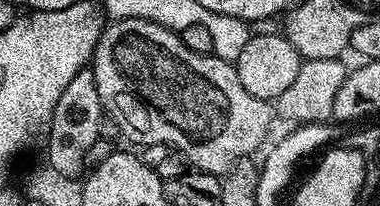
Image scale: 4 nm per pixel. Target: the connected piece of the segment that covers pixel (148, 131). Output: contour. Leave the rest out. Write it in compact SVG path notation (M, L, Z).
M115 20L104 29L103 35L99 37L99 43L95 49L95 57L90 63L89 69L95 74L97 84L97 96L101 96L104 115L108 119L115 121L115 126L131 142L139 142L140 147L152 146L153 144L169 144L177 147L184 158L194 169L201 170L205 174L222 176L227 171L233 169L236 162L244 161L251 153L262 144L267 138L267 133L271 130L271 114L273 118L273 106L270 101L253 96L253 92L245 92L245 84L237 76L234 65L225 60L221 60L215 54L198 54L193 52L193 48L185 48L185 44L180 40L178 33L161 24L153 24L149 20Z

